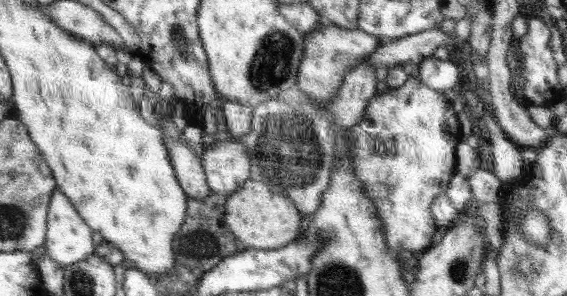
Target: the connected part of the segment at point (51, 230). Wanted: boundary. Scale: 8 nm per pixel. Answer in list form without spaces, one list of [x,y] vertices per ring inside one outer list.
[[[59,188],[53,190],[50,200],[44,247],[65,269],[94,253],[92,231]]]

